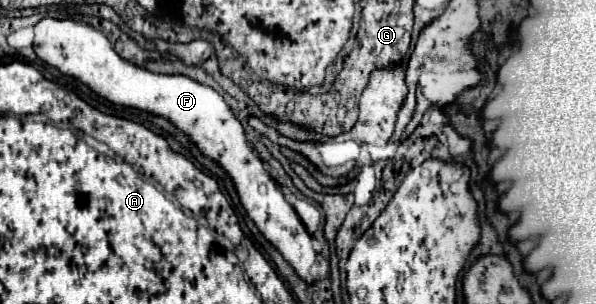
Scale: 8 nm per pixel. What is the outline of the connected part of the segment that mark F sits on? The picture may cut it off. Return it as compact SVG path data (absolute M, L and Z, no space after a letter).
M44 17L34 25L34 33L36 55L48 65L56 67L60 73L82 81L94 93L116 105L126 103L126 107L166 117L178 129L188 133L206 157L218 161L228 171L248 217L256 223L262 235L284 255L284 259L294 267L294 271L304 283L316 283L314 273L310 273L310 269L316 263L316 251L312 247L310 233L302 225L294 207L284 199L274 177L266 171L254 145L246 139L242 123L236 119L232 109L214 89L186 75L152 73L146 67L130 63L128 59L116 53L116 49L102 31L82 21Z

